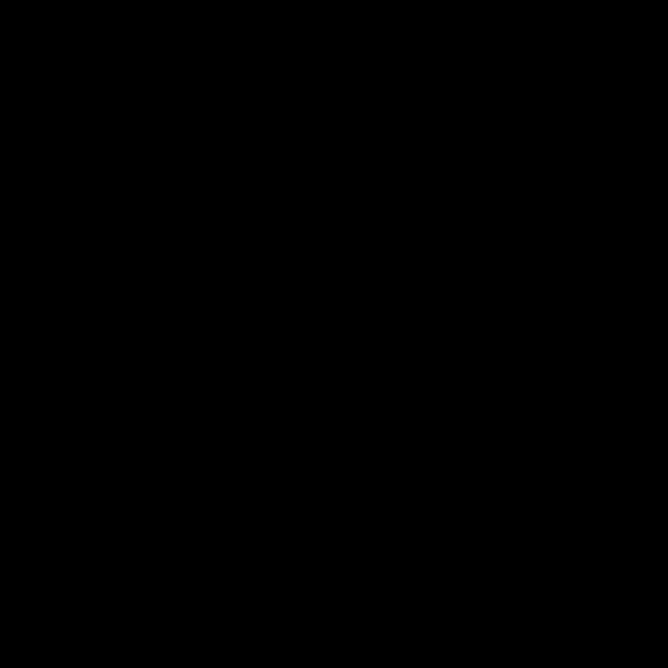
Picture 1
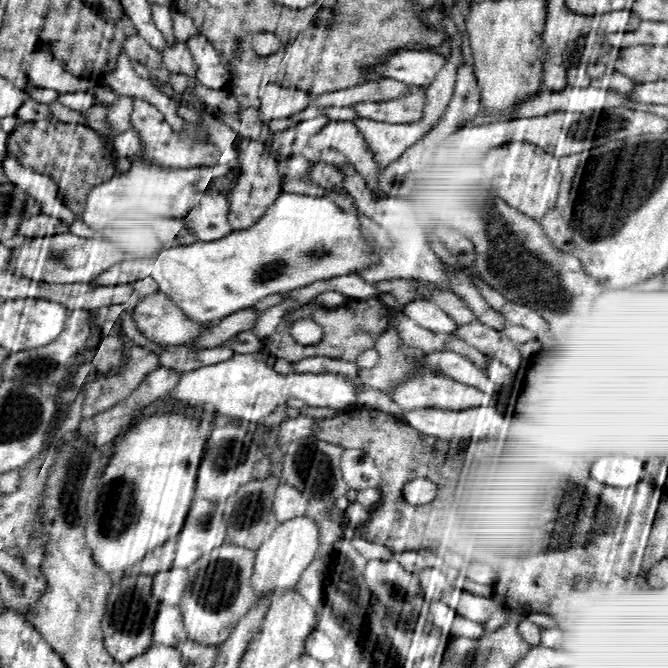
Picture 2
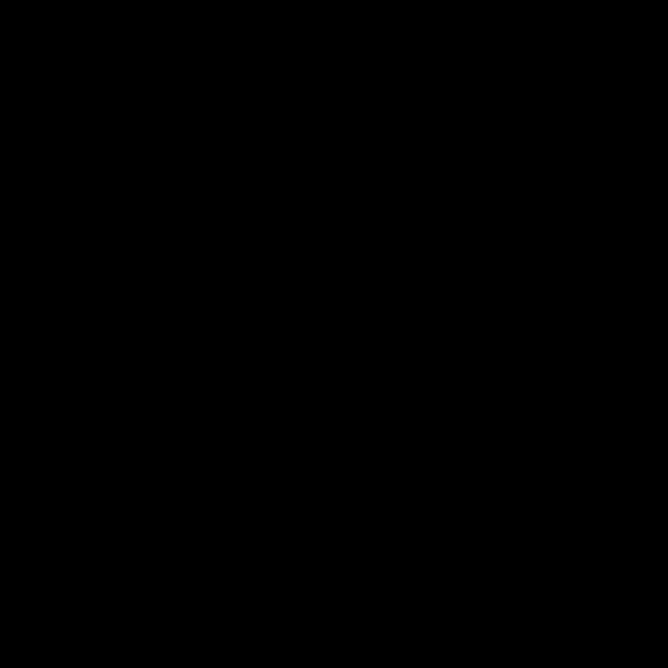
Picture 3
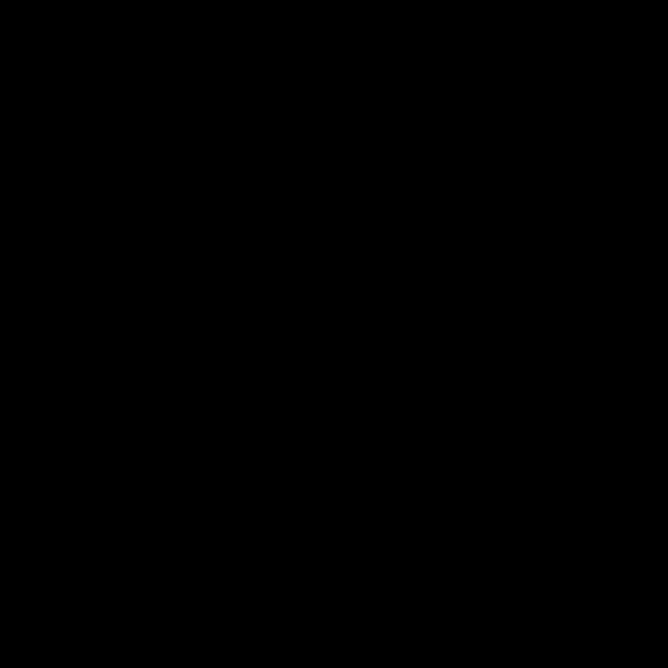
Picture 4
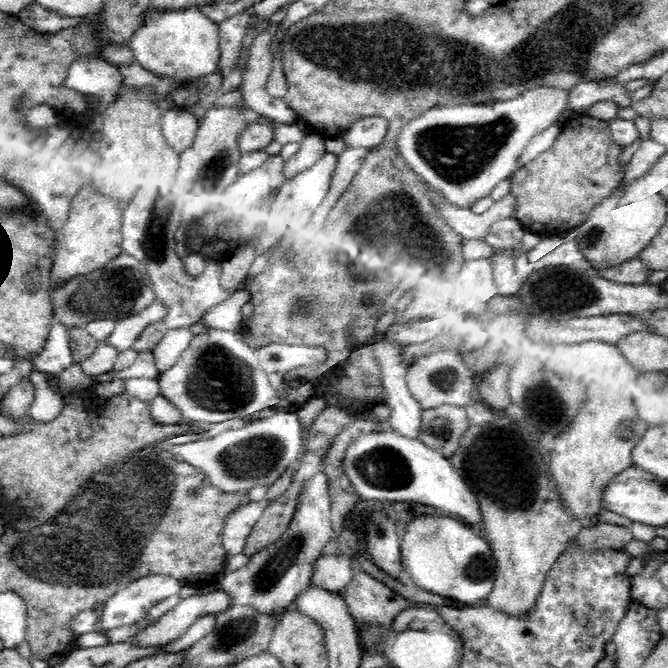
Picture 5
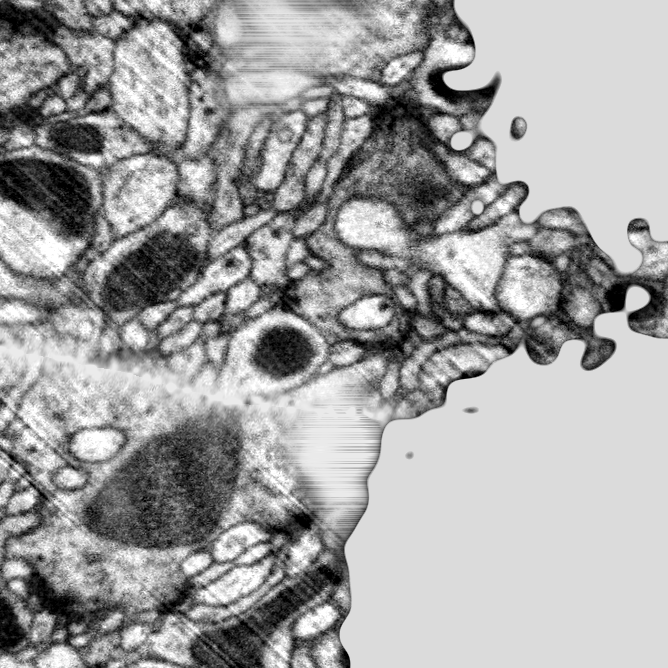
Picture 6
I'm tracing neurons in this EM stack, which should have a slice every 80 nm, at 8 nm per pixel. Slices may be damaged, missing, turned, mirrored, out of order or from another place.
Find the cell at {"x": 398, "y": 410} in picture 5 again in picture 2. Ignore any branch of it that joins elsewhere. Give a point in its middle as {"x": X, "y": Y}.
{"x": 301, "y": 239}

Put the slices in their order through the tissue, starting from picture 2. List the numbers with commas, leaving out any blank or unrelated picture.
2, 6, 5

